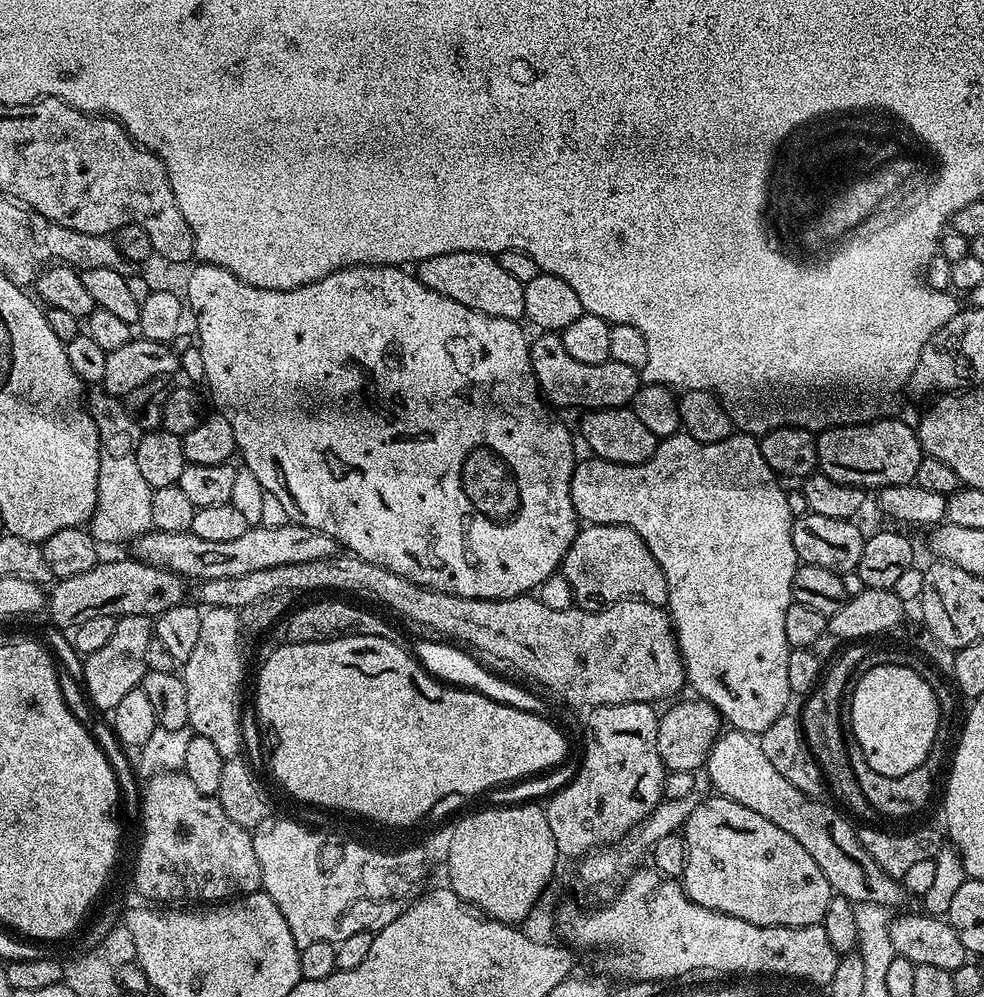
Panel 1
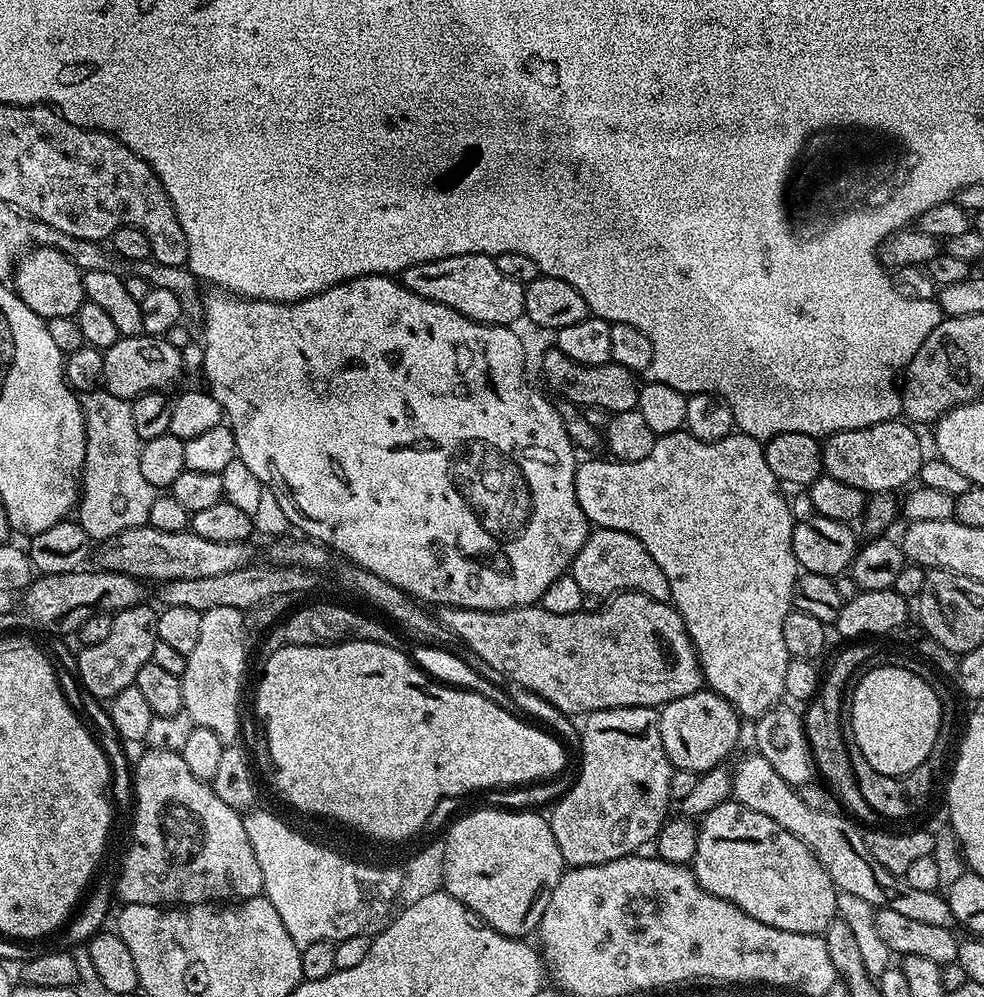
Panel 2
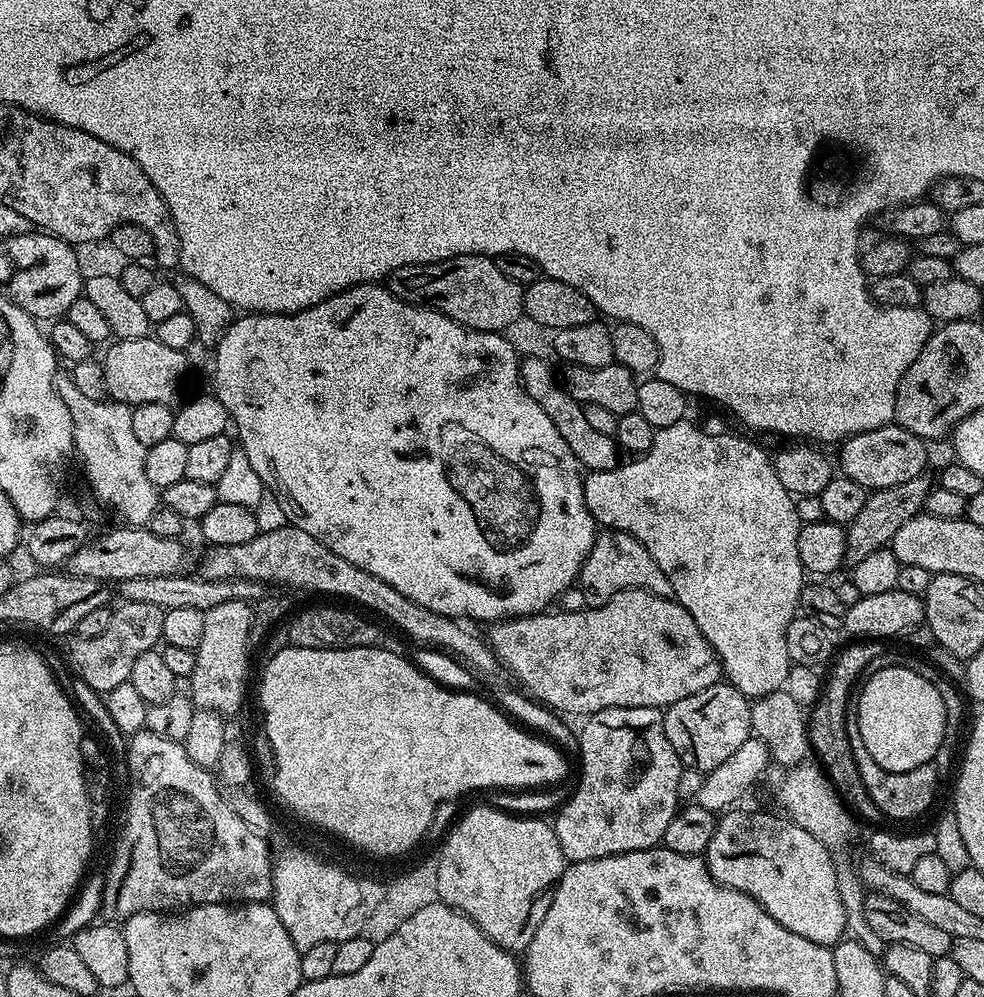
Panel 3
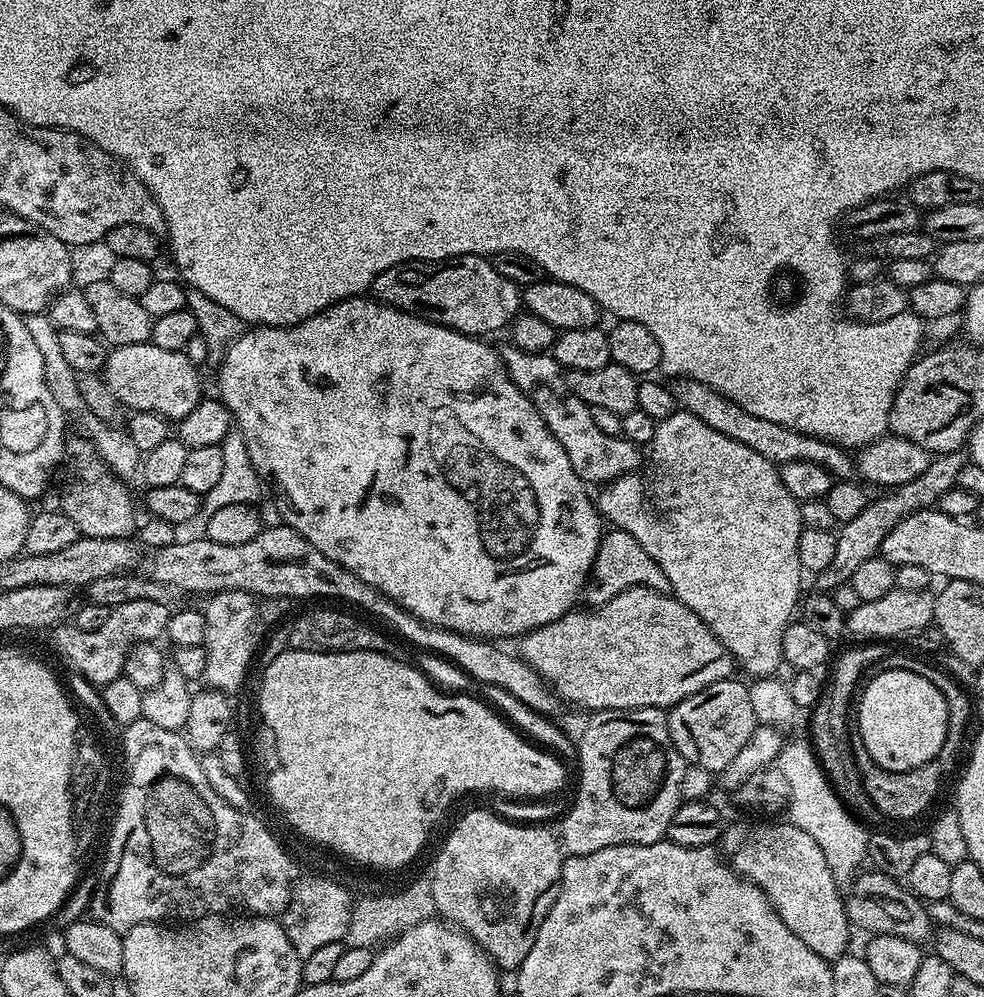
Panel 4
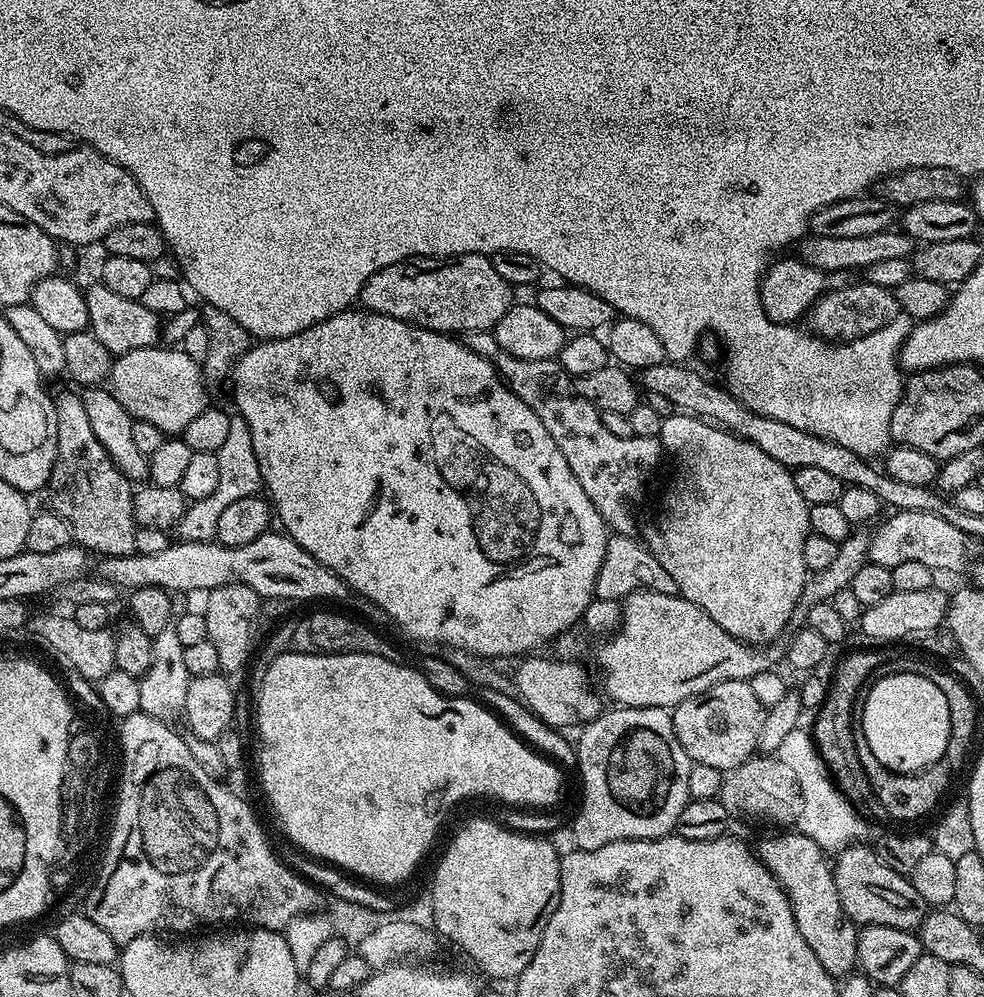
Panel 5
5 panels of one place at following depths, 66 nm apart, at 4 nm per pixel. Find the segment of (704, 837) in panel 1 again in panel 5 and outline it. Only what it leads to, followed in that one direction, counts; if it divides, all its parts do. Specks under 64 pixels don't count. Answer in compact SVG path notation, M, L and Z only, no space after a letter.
M784 830L780 834L762 841L758 855L788 896L794 922L798 922L798 934L806 938L806 946L814 950L818 962L822 962L822 970L826 970L826 974L833 978L843 978L857 967L858 928L842 910L842 902L838 902L832 869L829 861L824 861L826 852L799 830Z

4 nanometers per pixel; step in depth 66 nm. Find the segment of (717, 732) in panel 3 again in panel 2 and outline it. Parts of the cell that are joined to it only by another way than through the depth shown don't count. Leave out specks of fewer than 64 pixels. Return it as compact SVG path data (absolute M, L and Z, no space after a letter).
M711 690L686 694L686 698L663 705L659 714L662 746L673 769L681 768L699 774L721 767L740 740L740 713L733 704L726 702L726 698Z

